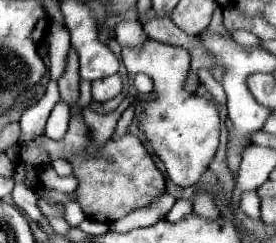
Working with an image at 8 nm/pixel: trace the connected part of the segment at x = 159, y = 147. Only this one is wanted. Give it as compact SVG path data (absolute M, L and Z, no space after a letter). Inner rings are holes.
M147 39L137 49L123 47L121 61L129 73L147 73L153 79L157 99L145 103L139 129L151 141L153 151L165 163L169 179L179 187L189 187L199 181L203 171L209 167L217 145L219 145L219 113L217 107L201 95L189 95L183 85L187 79L187 49L161 45L159 41Z

